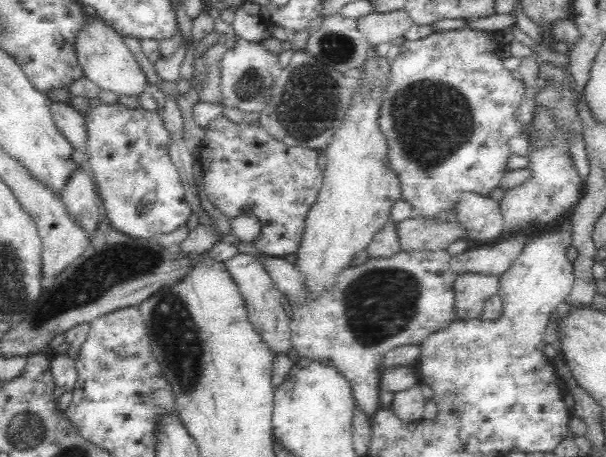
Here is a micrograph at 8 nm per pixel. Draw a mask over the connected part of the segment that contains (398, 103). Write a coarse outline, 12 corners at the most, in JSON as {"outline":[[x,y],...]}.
{"outline":[[490,32],[405,41],[380,105],[414,215],[509,169],[524,83]]}

